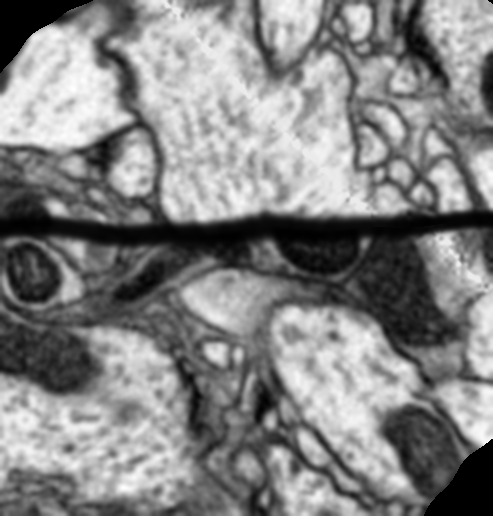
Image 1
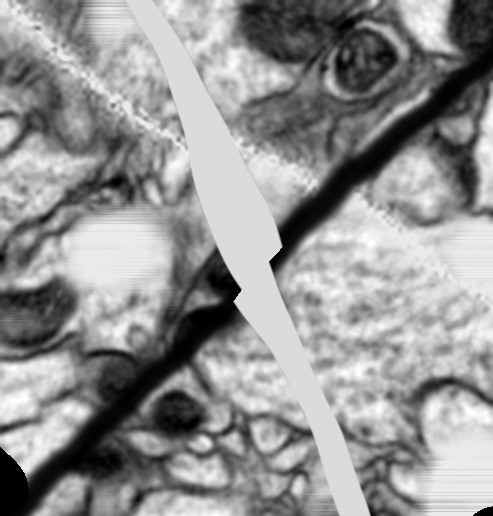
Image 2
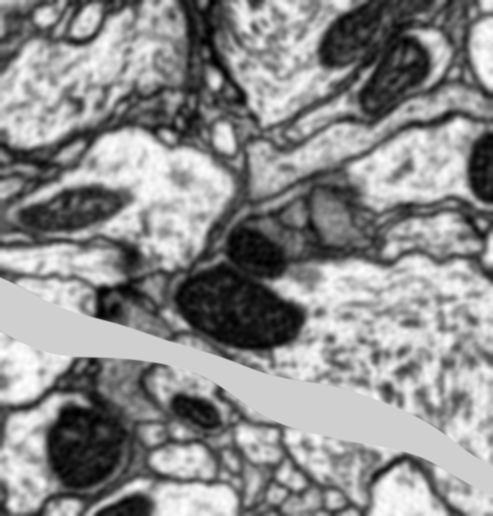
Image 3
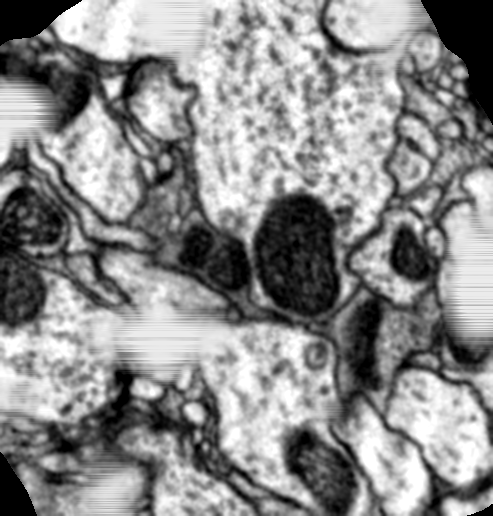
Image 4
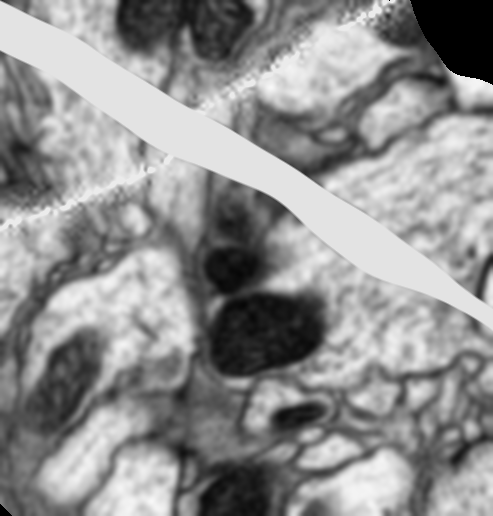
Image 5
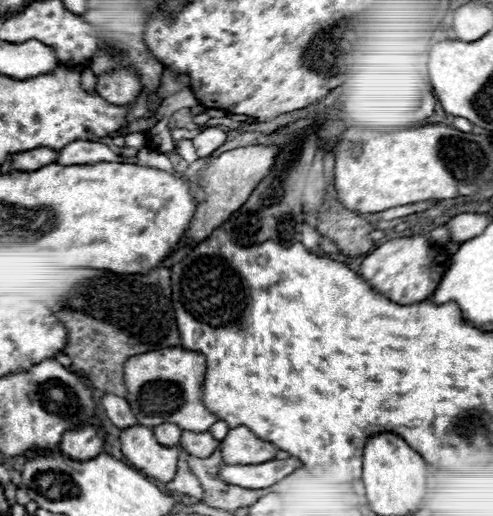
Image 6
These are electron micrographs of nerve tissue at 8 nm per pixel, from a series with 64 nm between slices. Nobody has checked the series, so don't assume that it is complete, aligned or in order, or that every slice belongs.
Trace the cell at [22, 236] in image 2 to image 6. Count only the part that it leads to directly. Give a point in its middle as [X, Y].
[29, 161]

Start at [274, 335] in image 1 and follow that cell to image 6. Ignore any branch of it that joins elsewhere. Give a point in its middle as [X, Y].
[103, 214]

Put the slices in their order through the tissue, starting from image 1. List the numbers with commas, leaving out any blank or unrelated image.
1, 6, 2, 4, 5, 3

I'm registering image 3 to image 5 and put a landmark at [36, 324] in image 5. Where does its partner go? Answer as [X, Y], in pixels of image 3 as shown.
[71, 156]

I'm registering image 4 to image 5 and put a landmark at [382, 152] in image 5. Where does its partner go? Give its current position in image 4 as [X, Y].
[196, 126]

